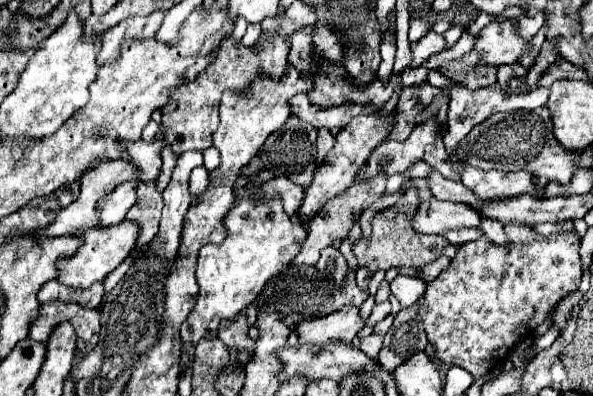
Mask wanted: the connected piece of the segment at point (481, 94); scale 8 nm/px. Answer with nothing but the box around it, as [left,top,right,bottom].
[427,71,548,153]

